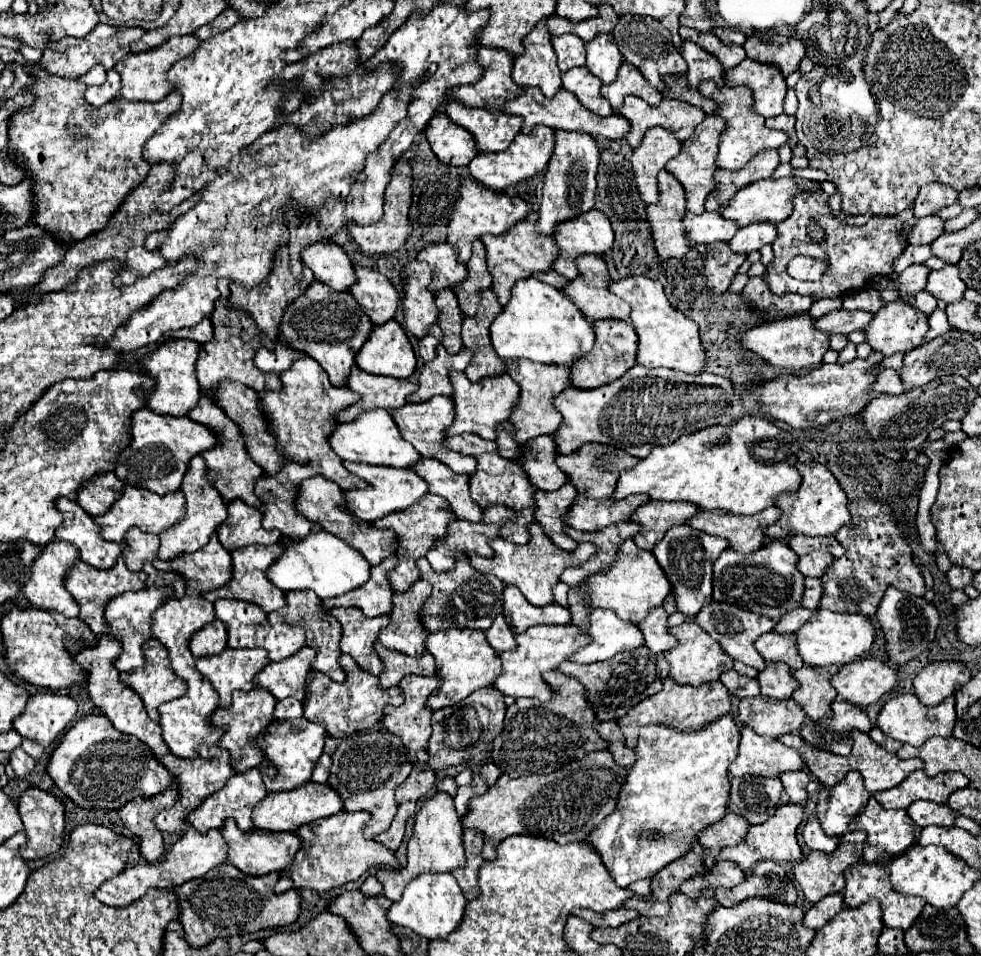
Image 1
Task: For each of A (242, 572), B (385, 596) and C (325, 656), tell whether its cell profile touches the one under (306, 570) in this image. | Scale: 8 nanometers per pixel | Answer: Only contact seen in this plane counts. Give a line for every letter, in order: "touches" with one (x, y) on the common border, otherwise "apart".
A: touches (270, 566)
B: touches (353, 588)
C: touches (307, 589)

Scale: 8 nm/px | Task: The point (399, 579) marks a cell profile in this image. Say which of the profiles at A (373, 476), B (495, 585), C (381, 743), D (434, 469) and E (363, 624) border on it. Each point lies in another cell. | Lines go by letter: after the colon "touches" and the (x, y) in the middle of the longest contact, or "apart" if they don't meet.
A: touches (404, 509)
B: touches (418, 566)
C: apart
D: touches (447, 503)
E: apart

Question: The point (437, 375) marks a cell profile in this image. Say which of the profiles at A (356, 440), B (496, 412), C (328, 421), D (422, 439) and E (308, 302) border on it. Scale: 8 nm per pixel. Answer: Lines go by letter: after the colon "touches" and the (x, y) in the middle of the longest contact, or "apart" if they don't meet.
A: apart
B: touches (450, 379)
C: apart
D: touches (429, 398)
E: apart

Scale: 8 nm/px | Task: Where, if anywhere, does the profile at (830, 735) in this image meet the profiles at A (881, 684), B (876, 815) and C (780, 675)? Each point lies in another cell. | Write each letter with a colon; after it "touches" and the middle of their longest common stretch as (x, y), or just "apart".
A: touches (851, 702)
B: apart
C: apart

